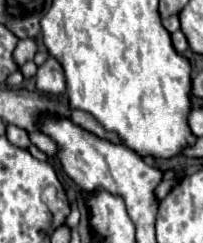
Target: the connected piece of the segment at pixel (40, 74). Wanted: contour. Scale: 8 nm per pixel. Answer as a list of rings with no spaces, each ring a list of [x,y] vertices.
[[[49,56],[47,62],[37,70],[37,90],[45,92],[45,94],[63,94],[65,92],[65,74],[61,64]]]

